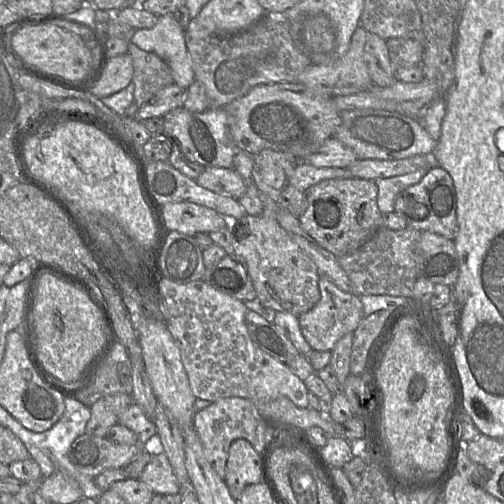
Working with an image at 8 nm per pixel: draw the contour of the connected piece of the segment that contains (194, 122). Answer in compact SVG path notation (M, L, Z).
M182 106L164 115L163 121L164 131L176 141L181 152L191 162L198 163L204 167L232 168L235 154L241 151L230 140L228 117L224 108L208 108L203 112L190 112Z

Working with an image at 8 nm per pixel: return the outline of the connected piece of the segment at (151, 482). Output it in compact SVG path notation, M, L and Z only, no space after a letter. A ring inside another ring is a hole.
M155 448L139 480L144 482L155 494L177 494L182 491L167 456Z

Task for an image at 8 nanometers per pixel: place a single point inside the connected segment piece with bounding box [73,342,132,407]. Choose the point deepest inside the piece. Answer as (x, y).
(113, 375)

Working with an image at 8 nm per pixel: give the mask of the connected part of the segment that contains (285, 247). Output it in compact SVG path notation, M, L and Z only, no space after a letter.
M247 214L236 219L232 236L233 255L245 265L263 306L299 317L317 304L320 299L317 267L274 218Z

